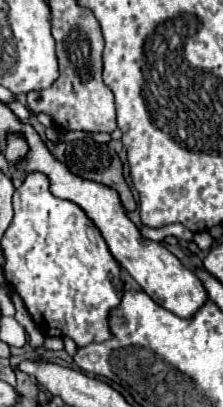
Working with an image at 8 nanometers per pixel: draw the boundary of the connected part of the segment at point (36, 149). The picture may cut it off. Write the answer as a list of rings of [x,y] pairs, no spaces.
[[[25,124],[25,134],[29,134],[29,162],[25,162],[25,166],[17,166],[17,170],[23,174],[25,170],[41,170],[43,174],[47,174],[51,180],[51,192],[57,198],[71,200],[83,208],[83,212],[99,228],[115,260],[133,276],[133,280],[143,288],[143,292],[149,294],[159,306],[167,308],[175,316],[191,318],[207,302],[207,292],[201,280],[195,276],[195,272],[185,268],[161,242],[145,242],[145,238],[141,238],[141,232],[127,218],[115,190],[109,190],[109,186],[101,186],[97,182],[89,182],[85,178],[77,178],[75,174],[69,174],[67,166],[53,158],[53,154],[41,142],[39,134],[29,124]]]

